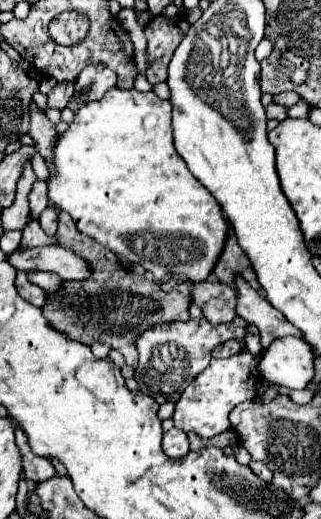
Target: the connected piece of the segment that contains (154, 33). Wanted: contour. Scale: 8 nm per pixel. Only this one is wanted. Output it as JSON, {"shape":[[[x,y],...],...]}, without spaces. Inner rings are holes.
{"shape":[[[153,16],[151,22],[145,24],[145,36],[147,36],[147,54],[153,66],[147,70],[147,80],[149,84],[159,84],[167,80],[167,64],[183,40],[183,36],[189,30],[189,22],[183,16]]]}

